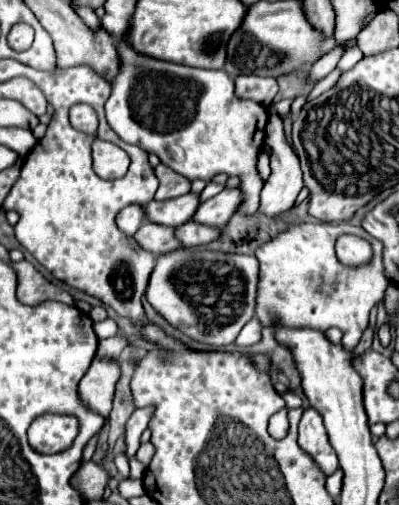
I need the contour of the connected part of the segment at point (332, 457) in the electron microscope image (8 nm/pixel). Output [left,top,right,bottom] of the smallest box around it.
[298,408,338,476]

